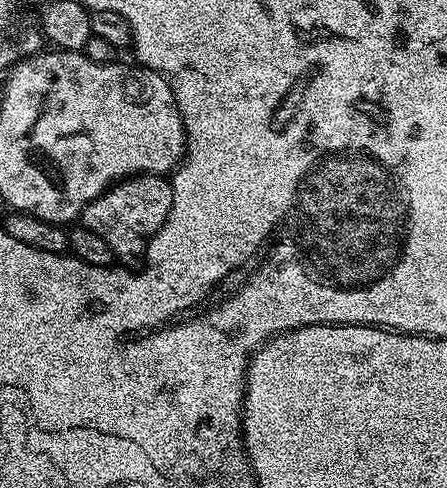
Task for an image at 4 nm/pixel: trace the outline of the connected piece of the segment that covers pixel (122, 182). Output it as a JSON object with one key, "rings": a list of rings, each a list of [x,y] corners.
{"rings":[[[132,175],[118,180],[100,197],[96,197],[82,210],[81,226],[92,229],[96,237],[108,241],[119,260],[141,256],[150,238],[168,221],[172,213],[172,185],[170,179],[160,175]]]}

